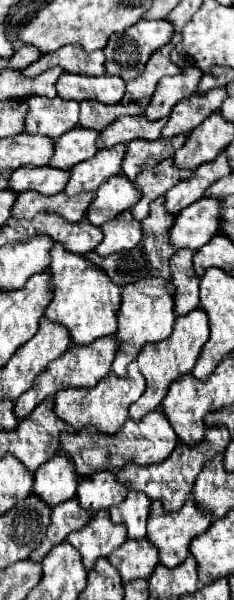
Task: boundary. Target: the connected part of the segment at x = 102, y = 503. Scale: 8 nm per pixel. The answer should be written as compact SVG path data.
M95 472L79 480L77 486L77 500L89 512L99 512L111 506L119 506L125 496L127 488L115 482L115 474L111 472Z

